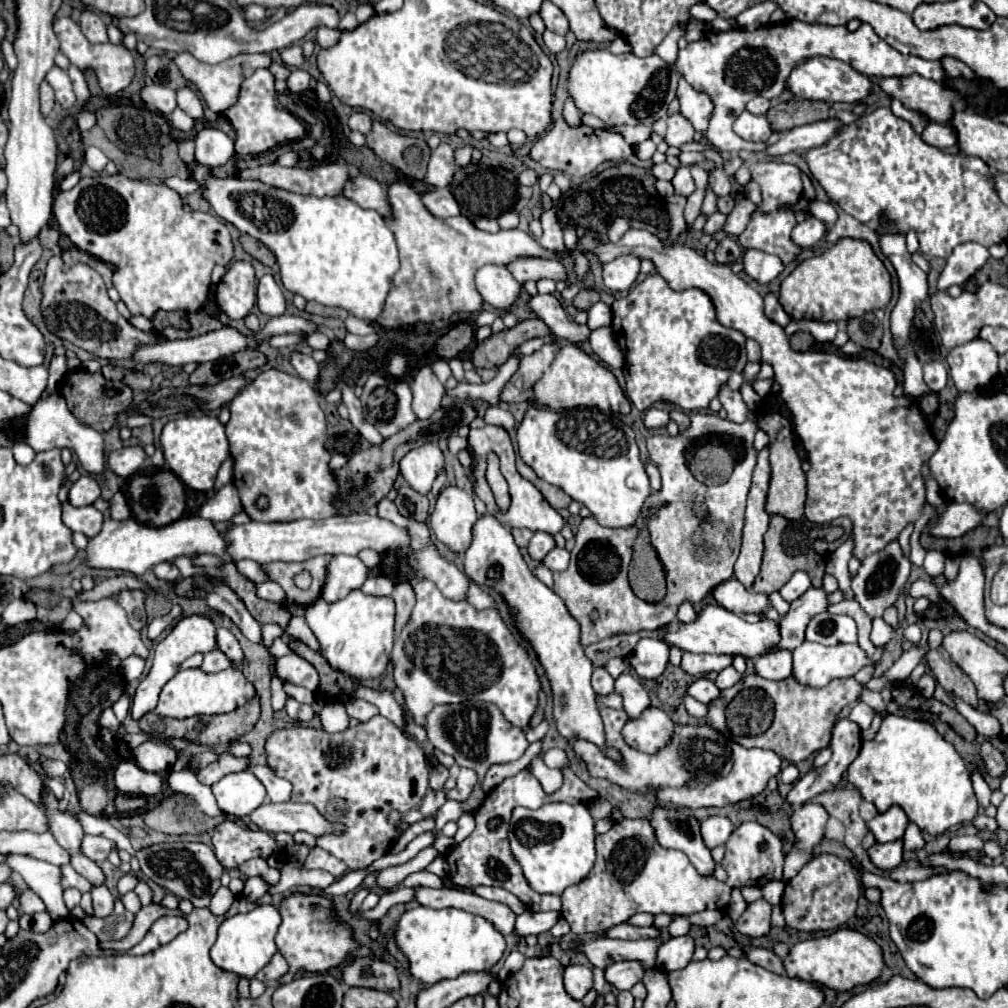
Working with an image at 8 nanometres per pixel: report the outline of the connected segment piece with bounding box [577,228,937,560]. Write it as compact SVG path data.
M629 228L629 230L621 236L621 240L615 242L615 244L613 244L613 242L601 242L601 240L595 238L591 232L587 232L587 234L583 234L583 236L577 238L577 250L583 252L585 256L593 254L593 256L599 260L599 264L607 264L607 262L611 262L613 258L619 258L619 256L623 256L623 254L633 254L633 256L637 256L639 260L651 260L653 266L655 266L655 270L657 270L657 274L663 276L663 280L667 280L667 284L669 284L671 290L687 290L687 288L699 288L699 290L703 290L703 292L711 298L711 302L713 302L713 306L715 306L715 312L717 312L717 320L719 320L723 326L735 328L735 330L743 332L747 338L753 338L753 340L759 342L759 346L761 346L761 362L765 362L765 364L769 364L769 366L773 368L773 380L781 386L779 396L783 398L785 406L787 406L789 412L791 412L793 426L795 426L795 434L799 436L799 440L801 440L801 444L803 444L803 448L805 448L805 452L807 452L809 464L811 464L811 468L809 468L809 472L807 472L807 502L805 502L805 518L807 518L809 522L813 522L813 524L827 524L827 522L835 520L837 516L847 516L847 518L853 522L853 556L859 558L859 560L865 560L867 556L871 556L871 554L875 554L875 552L881 552L891 540L895 540L895 538L899 536L899 532L901 532L907 524L915 524L915 522L917 522L917 518L921 516L921 510L923 510L923 502L925 502L925 478L923 478L923 474L921 474L921 466L923 466L923 462L929 460L931 454L937 450L937 440L931 436L931 432L929 432L929 428L927 428L927 424L925 424L925 420L923 420L923 414L921 414L919 406L915 404L915 400L911 400L911 398L907 398L907 396L895 396L895 394L893 394L897 382L895 382L895 376L893 376L891 370L887 370L887 368L883 368L883 366L877 366L877 364L873 364L873 362L861 360L861 358L847 358L847 356L829 354L829 352L811 352L811 350L809 350L809 352L795 352L795 350L791 350L789 340L787 340L783 328L777 326L775 322L771 322L769 318L765 318L765 314L763 314L763 298L759 296L759 292L753 290L753 288L751 288L745 280L741 280L737 274L733 274L731 268L729 268L727 264L717 264L717 262L711 264L705 256L697 254L697 252L695 252L693 248L689 248L689 246L679 246L679 244L665 246L655 234L651 234L651 232L647 232L647 230Z

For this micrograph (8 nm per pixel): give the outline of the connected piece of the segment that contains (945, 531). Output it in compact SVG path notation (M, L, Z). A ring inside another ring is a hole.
M951 502L947 504L947 510L939 516L935 524L929 524L929 532L933 536L943 536L943 538L957 538L963 536L965 532L977 528L985 520L985 512L977 510L973 504L959 504Z

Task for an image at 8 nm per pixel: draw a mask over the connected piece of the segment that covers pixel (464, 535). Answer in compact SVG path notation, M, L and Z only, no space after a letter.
M447 486L441 490L435 510L429 516L435 536L453 552L463 554L471 544L471 528L477 522L477 512L469 492Z

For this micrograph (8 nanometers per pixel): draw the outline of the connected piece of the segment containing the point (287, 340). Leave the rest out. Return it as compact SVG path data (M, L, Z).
M283 334L283 336L273 336L273 338L271 338L271 346L275 346L275 348L285 348L285 346L299 344L301 340L305 340L305 336L287 336L287 334Z

